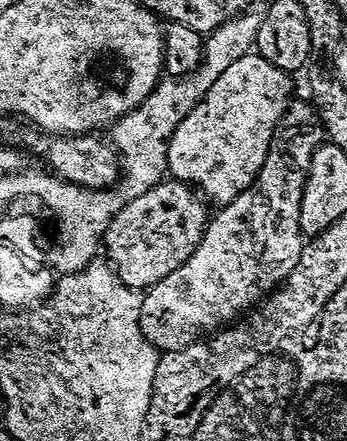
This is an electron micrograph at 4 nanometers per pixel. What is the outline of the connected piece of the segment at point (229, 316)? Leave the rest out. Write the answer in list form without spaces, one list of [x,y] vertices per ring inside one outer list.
[[[293,100],[276,124],[266,159],[250,187],[242,191],[229,205],[221,205],[211,214],[196,250],[166,279],[143,294],[140,333],[156,351],[173,353],[201,340],[205,335],[235,322],[245,311],[251,310],[261,299],[273,292],[294,271],[298,255],[304,250],[305,238],[300,232],[300,204],[310,159],[316,146],[325,140],[324,128],[316,109],[307,100]]]

